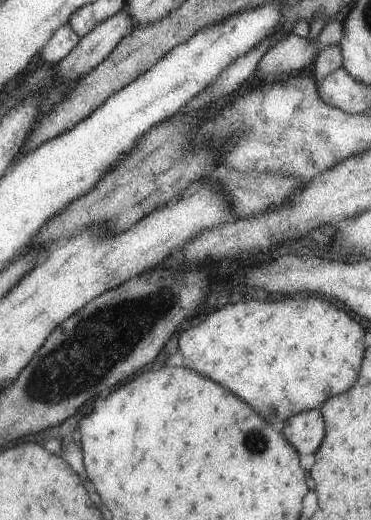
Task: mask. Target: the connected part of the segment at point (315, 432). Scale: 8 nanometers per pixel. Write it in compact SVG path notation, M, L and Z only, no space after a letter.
M312 409L289 416L281 432L300 454L314 454L325 437L323 414L319 409Z

